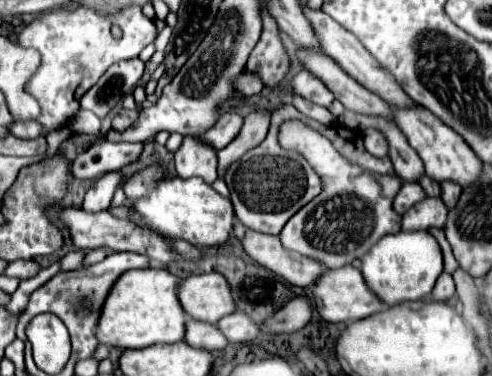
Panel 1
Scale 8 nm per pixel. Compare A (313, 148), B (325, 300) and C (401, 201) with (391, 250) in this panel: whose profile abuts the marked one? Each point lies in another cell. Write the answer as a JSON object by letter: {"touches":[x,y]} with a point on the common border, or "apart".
{"A":{"touches":[376,242]},"B":{"touches":[370,287]},"C":"apart"}

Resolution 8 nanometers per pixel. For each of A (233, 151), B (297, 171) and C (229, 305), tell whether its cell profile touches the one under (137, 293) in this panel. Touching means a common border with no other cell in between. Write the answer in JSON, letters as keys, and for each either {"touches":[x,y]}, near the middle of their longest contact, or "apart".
{"A":"apart","B":"apart","C":{"touches":[180,301]}}

